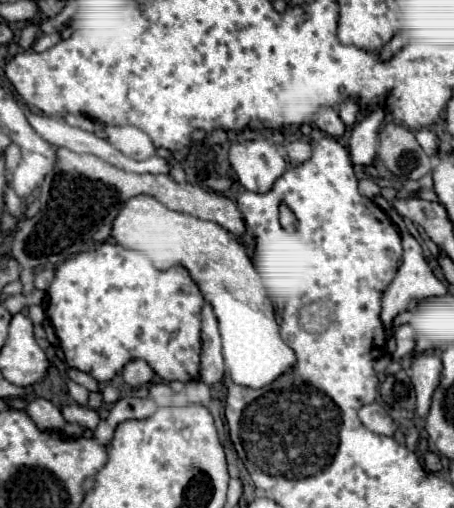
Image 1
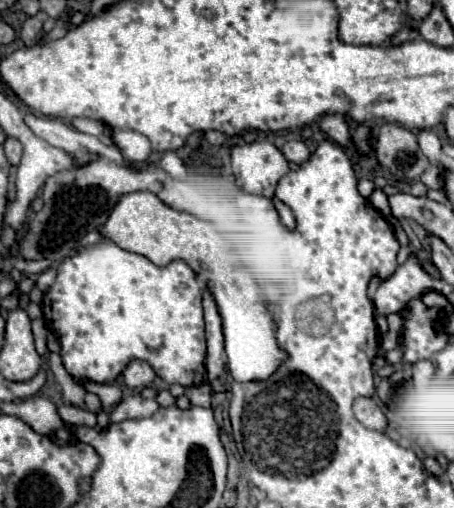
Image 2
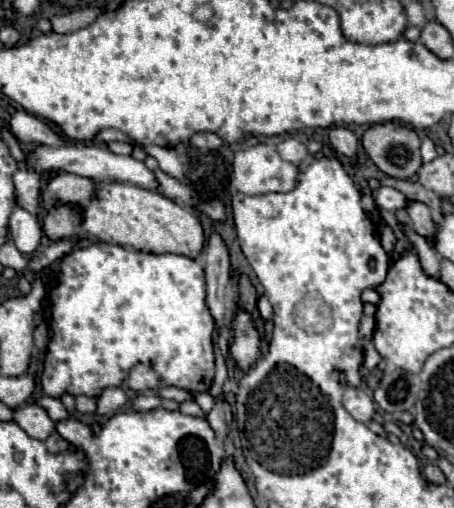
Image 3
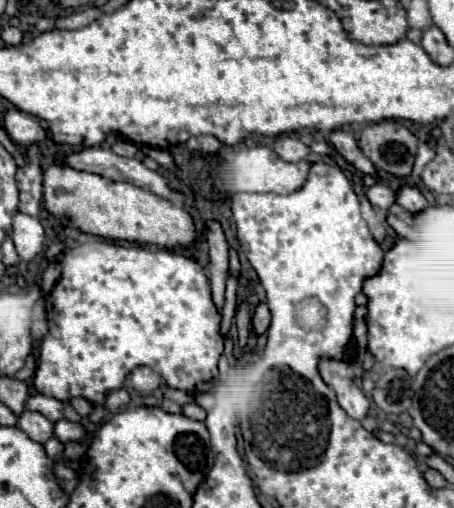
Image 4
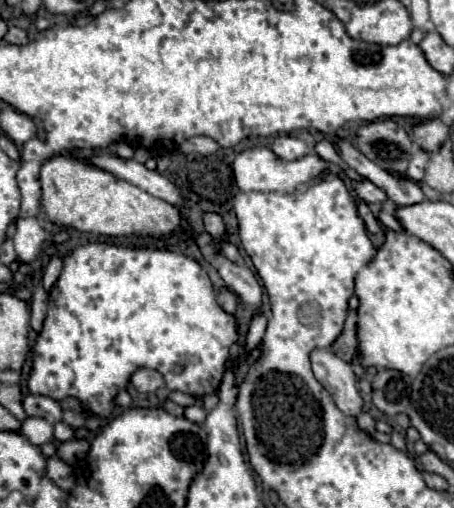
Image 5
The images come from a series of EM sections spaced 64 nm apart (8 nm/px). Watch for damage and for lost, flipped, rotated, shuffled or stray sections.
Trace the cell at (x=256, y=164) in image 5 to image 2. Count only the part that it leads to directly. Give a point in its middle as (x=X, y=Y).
(x=258, y=166)

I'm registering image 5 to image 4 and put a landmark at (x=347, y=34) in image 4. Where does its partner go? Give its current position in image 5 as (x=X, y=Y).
(x=347, y=34)

